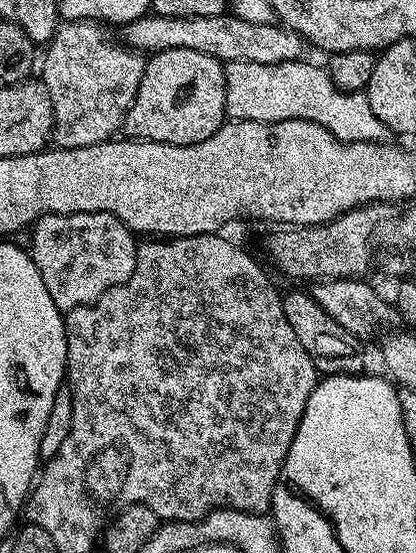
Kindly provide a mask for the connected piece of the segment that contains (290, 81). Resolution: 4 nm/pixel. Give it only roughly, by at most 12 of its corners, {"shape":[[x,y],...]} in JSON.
{"shape":[[225,64],[231,120],[307,119],[345,143],[382,141],[361,91],[325,66]]}

